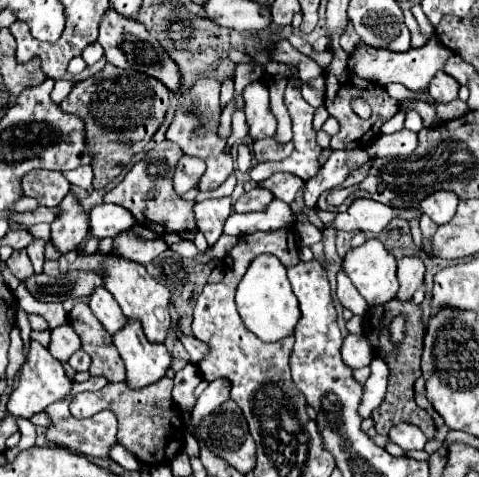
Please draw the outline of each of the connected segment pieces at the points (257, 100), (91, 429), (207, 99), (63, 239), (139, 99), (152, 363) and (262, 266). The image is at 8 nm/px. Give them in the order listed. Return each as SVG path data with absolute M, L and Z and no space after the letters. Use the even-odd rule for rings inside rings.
M251 83L243 91L245 117L251 139L267 139L275 135L275 117L269 111L269 91L263 83Z
M91 377L89 381L85 383L75 383L75 389L73 393L59 401L59 403L53 403L45 409L51 425L47 427L47 439L51 443L57 443L61 447L67 447L67 449L75 449L75 451L81 451L85 455L91 455L91 457L107 457L109 453L109 447L115 443L115 433L117 433L117 419L115 419L115 413L111 411L99 411L97 415L89 417L89 419L75 419L71 413L69 413L69 403L73 399L73 395L79 391L99 391L107 385L109 381L105 377Z
M201 77L195 81L193 87L185 89L177 101L177 109L173 115L173 121L165 133L165 137L181 147L185 155L199 157L207 163L205 177L199 181L199 189L215 189L221 185L229 173L233 171L233 155L227 151L227 139L219 137L219 119L221 119L221 103L219 103L219 81L215 77Z
M71 193L61 201L59 209L61 213L51 223L51 243L61 255L65 255L77 249L77 245L83 241L89 227L89 217Z
M107 63L97 77L75 83L59 107L63 113L79 115L87 125L87 149L93 159L95 177L115 177L121 171L119 165L127 167L133 155L143 151L163 123L169 107L169 91L161 81L155 81L155 77L143 77L143 73L135 73L135 69L119 69ZM109 165L113 165L113 169L109 169Z
M127 317L127 325L113 333L113 345L117 347L125 367L127 367L127 383L129 387L145 387L159 381L169 369L171 355L163 345L151 345L147 337L143 337L143 329L139 321Z
M259 255L249 265L247 273L243 275L239 287L237 287L237 311L249 331L253 331L259 339L271 343L279 341L293 333L295 323L301 317L299 301L289 285L287 269L275 255Z

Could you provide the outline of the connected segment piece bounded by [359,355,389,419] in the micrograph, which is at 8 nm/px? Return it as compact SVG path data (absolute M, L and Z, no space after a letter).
M375 355L371 361L371 375L365 381L365 391L363 391L363 401L359 407L359 415L363 419L367 419L375 407L383 401L385 397L385 387L387 387L387 375L389 375L389 367L387 363L383 363L383 357Z

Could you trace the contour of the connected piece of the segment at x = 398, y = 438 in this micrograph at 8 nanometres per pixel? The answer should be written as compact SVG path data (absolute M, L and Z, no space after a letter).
M399 423L389 431L389 439L397 443L401 449L411 451L411 449L423 449L427 443L427 437L423 437L423 431L411 423Z

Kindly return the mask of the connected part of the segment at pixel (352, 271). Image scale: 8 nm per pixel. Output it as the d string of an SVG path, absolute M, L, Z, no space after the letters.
M367 239L363 245L353 247L351 251L347 251L347 255L343 257L341 269L345 271L347 277L351 277L351 283L357 287L357 291L361 293L361 297L371 305L383 305L387 301L391 301L399 289L397 283L397 261L395 257L383 247L383 243L379 239Z

